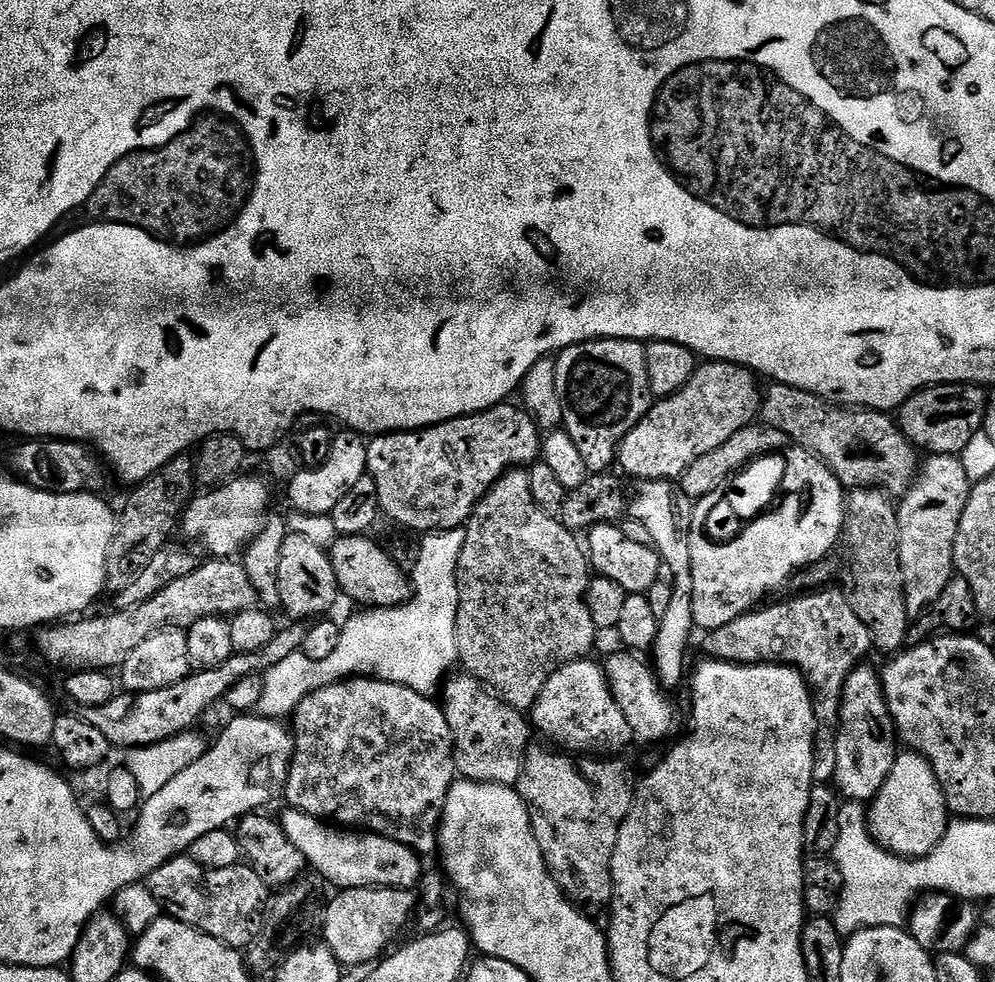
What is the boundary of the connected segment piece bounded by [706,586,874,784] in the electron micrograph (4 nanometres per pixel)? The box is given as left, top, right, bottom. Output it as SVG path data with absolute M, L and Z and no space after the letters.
M832 587L792 594L796 596L777 604L765 603L734 618L734 622L726 622L726 626L718 626L718 630L706 636L709 657L737 664L787 664L804 675L812 694L817 723L816 761L812 775L816 784L828 784L835 777L838 766L835 727L840 715L842 690L846 678L874 648L870 630L854 612L854 606L848 601L848 592L839 592Z

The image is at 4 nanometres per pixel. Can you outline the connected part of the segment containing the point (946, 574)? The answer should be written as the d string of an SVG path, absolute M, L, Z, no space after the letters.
M932 454L921 463L916 481L912 487L903 493L896 513L900 529L898 530L898 562L902 562L902 578L904 579L904 593L909 613L919 614L926 611L934 602L938 602L942 590L950 586L956 572L954 562L954 538L958 538L958 522L962 518L962 510L966 510L966 502L972 493L973 480L967 476L963 462L959 455L939 456Z

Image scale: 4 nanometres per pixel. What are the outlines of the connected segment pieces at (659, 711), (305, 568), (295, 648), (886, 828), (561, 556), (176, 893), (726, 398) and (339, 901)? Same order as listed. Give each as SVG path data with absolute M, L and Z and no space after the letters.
M631 650L619 651L602 660L608 689L614 694L614 702L618 702L618 710L626 714L632 740L640 744L660 744L676 728L676 708L668 697L671 695L660 684L647 659Z
M288 534L282 544L279 559L278 590L281 592L280 608L292 615L289 617L320 618L331 613L328 611L335 606L336 596L341 595L340 583L334 574L331 555L302 534Z
M288 623L292 624L286 625L285 628L284 625L277 627L274 638L270 638L270 642L262 646L262 650L234 652L217 668L189 671L186 678L158 690L118 694L110 698L110 702L83 709L82 715L90 722L90 726L95 726L108 739L109 745L116 747L117 744L121 750L144 748L148 744L157 744L172 736L187 733L188 727L211 704L216 704L219 700L221 703L227 697L230 686L234 686L234 682L240 682L246 676L269 672L271 668L278 666L278 662L282 662L282 658L290 658L290 654L300 651L302 642L306 642L308 624Z
M915 750L897 755L894 766L878 794L866 808L868 831L887 852L915 858L925 856L942 842L950 823L948 803L927 756Z
M517 466L504 473L504 477L492 487L476 504L476 509L468 518L466 525L466 542L462 542L462 554L458 554L458 622L456 623L456 641L458 642L458 660L463 671L469 676L475 676L481 684L487 686L495 695L511 708L530 710L536 705L536 700L542 694L550 674L554 674L562 666L575 660L585 659L588 652L596 644L598 629L594 618L590 618L588 603L584 597L588 592L590 579L590 561L586 555L583 543L576 541L577 533L561 524L553 513L542 510L534 500L534 490L530 488L528 472Z
M188 854L178 855L158 866L148 875L146 888L167 915L175 920L181 920L183 924L194 926L200 932L218 938L223 944L230 944L237 950L244 950L248 943L249 947L261 935L266 905L270 900L268 885L262 882L262 878L258 878L258 874L254 874L252 868L239 863L226 870L205 869L198 862L194 862Z
M725 360L704 362L696 372L672 396L657 399L648 409L648 413L634 426L630 434L620 444L618 453L619 467L624 467L635 478L680 478L686 469L702 454L710 454L710 450L718 450L722 442L727 442L733 434L738 434L747 424L753 423L762 412L762 384L757 373L740 364L731 364Z
M346 888L335 894L326 904L322 940L344 966L379 961L393 947L391 944L418 908L417 897L402 888Z

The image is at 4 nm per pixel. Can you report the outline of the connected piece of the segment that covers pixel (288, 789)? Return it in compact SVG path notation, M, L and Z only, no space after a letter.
M345 678L335 684L328 684L302 698L296 711L290 717L292 734L292 765L288 771L288 781L282 793L288 799L289 809L317 816L322 821L336 826L347 826L352 830L376 832L379 836L390 838L394 842L402 842L402 846L412 848L421 857L435 853L440 835L440 819L446 806L446 798L452 785L458 779L458 757L452 742L452 731L446 722L443 707L433 697L423 696L401 684L386 682L375 678Z

